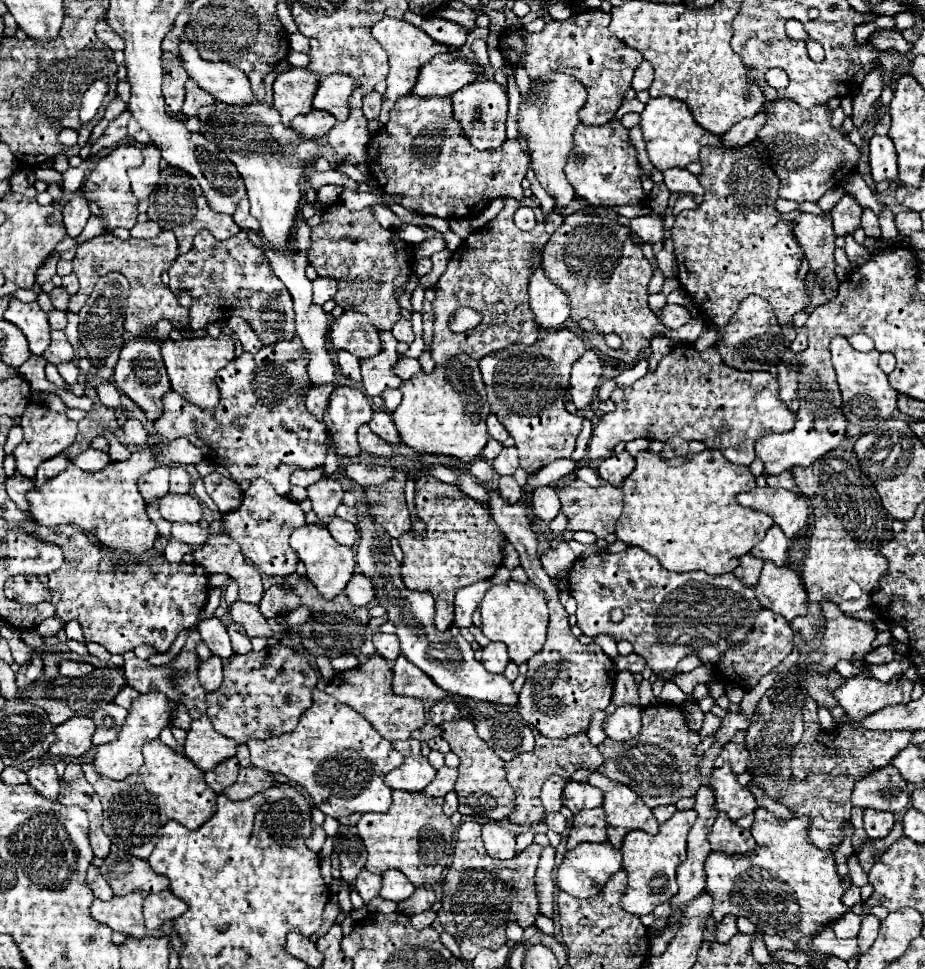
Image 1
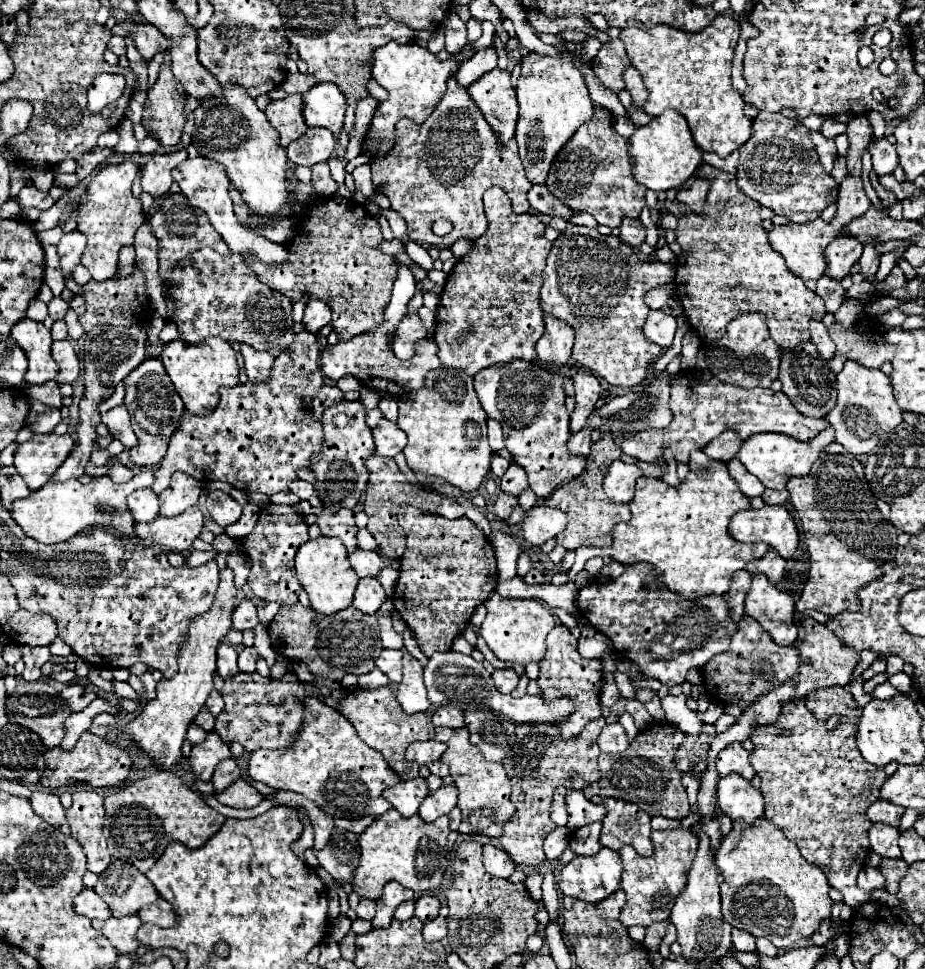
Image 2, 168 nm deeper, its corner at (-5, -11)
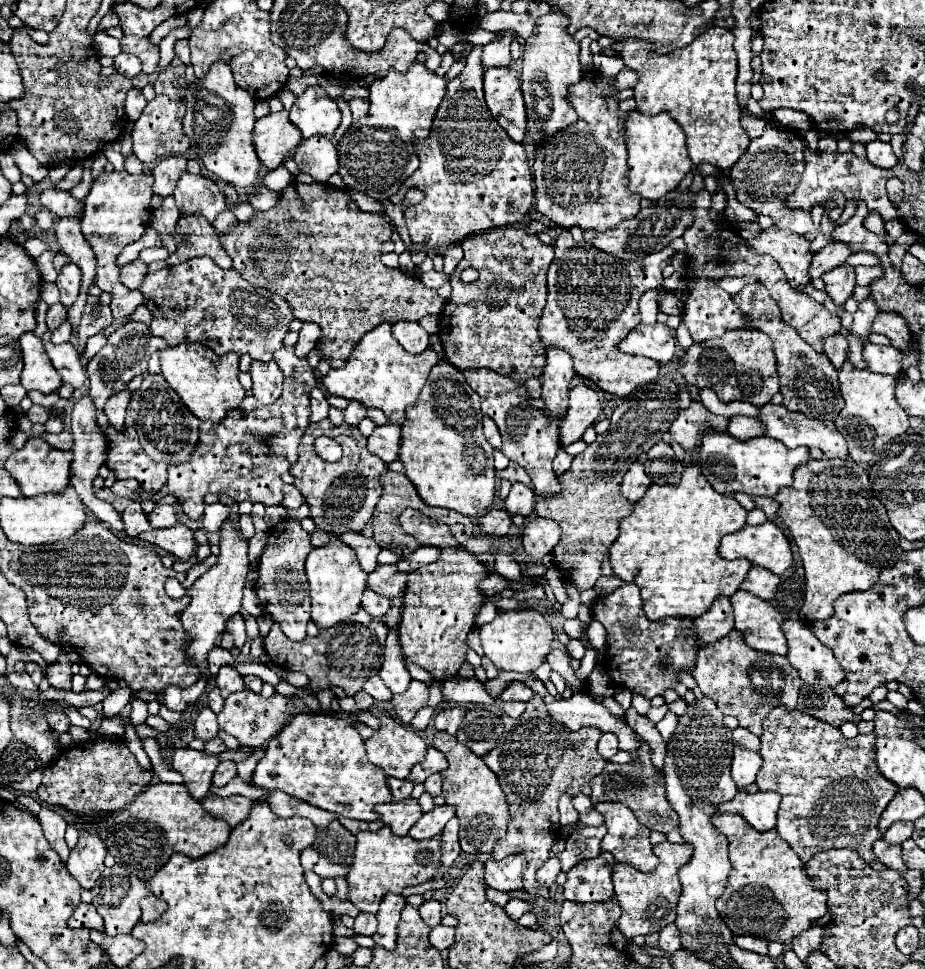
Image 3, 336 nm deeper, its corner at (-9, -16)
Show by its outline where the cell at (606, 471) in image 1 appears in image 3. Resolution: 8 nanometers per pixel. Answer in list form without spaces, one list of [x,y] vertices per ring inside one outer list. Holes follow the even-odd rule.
[[[633,462],[631,468],[625,472],[623,482],[621,482],[621,494],[631,502],[639,502],[645,494],[645,490],[649,488],[651,480],[647,478],[647,474],[643,472],[643,466],[639,462]]]

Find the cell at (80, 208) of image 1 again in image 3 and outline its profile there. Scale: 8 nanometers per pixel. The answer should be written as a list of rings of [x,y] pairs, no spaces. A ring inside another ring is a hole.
[[[67,262],[57,276],[57,288],[61,292],[61,302],[65,308],[69,308],[81,290],[81,268],[75,262]]]

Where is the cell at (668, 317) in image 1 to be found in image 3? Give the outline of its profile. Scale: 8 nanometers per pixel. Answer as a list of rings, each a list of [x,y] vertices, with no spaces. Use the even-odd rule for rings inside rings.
[[[661,322],[641,324],[619,344],[619,350],[635,356],[647,356],[665,364],[673,360],[677,350],[677,340],[667,324]]]

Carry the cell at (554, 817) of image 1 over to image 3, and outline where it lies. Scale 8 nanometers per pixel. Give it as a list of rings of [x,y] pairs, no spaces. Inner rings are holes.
[[[553,856],[553,858],[549,858],[539,870],[537,870],[537,880],[539,880],[539,884],[545,884],[545,886],[551,886],[553,882],[555,882],[555,878],[557,878],[557,874],[561,872],[561,862]]]

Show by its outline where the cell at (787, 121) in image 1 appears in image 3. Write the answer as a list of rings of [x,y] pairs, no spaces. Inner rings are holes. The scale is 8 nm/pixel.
[[[767,124],[763,136],[751,140],[749,148],[745,150],[745,156],[741,156],[741,160],[737,160],[737,164],[729,172],[733,180],[733,188],[737,192],[737,200],[743,206],[759,214],[771,216],[775,220],[775,226],[789,228],[797,234],[807,234],[813,228],[813,220],[809,212],[791,210],[785,204],[787,196],[791,196],[799,184],[797,178],[805,166],[803,152],[805,152],[805,142],[793,128]]]

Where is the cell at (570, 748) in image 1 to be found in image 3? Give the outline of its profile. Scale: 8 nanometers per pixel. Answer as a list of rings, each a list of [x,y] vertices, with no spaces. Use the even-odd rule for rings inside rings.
[[[533,694],[533,700],[527,702],[525,712],[517,720],[509,716],[501,716],[501,720],[505,724],[505,732],[493,752],[489,752],[483,760],[497,774],[513,820],[507,826],[507,836],[497,840],[493,858],[499,860],[507,854],[525,854],[527,870],[523,888],[533,896],[549,898],[549,890],[537,884],[535,872],[549,858],[551,846],[561,830],[557,802],[563,792],[571,796],[591,794],[589,782],[605,766],[605,760],[597,752],[597,742],[603,732],[599,728],[581,728],[579,732],[569,732],[565,726],[549,718],[539,694]]]

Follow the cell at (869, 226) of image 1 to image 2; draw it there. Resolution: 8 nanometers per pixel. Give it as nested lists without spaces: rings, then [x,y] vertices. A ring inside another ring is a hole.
[[[869,243],[869,247],[863,249],[859,265],[861,265],[863,279],[865,281],[873,281],[873,277],[877,275],[877,269],[879,269],[879,255],[875,251],[875,243]]]

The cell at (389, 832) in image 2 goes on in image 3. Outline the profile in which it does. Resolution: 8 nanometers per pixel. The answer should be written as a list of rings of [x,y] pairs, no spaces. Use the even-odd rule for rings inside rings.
[[[389,826],[377,832],[359,832],[355,860],[347,874],[349,900],[361,910],[377,914],[379,902],[385,894],[401,894],[407,886],[425,884],[439,876],[441,870],[441,834],[435,840],[413,840],[405,836],[393,836]]]

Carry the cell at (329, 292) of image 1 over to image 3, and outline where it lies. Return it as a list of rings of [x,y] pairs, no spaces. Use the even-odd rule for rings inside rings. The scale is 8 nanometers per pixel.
[[[305,322],[303,328],[299,330],[299,340],[295,344],[295,352],[299,352],[299,356],[307,356],[309,350],[315,348],[319,336],[321,336],[321,326],[317,326],[313,322]]]

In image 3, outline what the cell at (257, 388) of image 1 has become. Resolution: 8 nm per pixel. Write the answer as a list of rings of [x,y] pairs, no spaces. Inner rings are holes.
[[[283,346],[281,350],[277,350],[273,354],[273,360],[277,362],[280,370],[285,376],[283,382],[282,394],[269,406],[255,402],[253,396],[247,396],[239,408],[233,408],[225,420],[221,420],[219,424],[213,422],[201,422],[199,428],[199,442],[197,448],[193,450],[193,456],[189,456],[189,460],[185,464],[179,466],[169,466],[166,488],[168,493],[177,496],[183,502],[183,512],[191,518],[191,520],[199,520],[203,516],[203,496],[207,492],[215,492],[221,494],[225,492],[227,496],[231,496],[235,502],[261,502],[261,504],[281,504],[281,492],[285,482],[281,480],[281,476],[285,472],[289,472],[289,468],[293,466],[293,462],[297,460],[297,450],[301,444],[301,436],[305,434],[307,426],[309,426],[309,392],[317,386],[317,378],[313,368],[309,366],[307,358],[297,356],[293,346]],[[247,438],[253,438],[255,442],[247,442]]]

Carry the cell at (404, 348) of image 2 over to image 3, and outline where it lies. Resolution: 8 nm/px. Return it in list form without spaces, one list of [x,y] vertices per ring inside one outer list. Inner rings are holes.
[[[397,322],[393,324],[393,338],[411,354],[419,354],[429,348],[429,334],[419,322]]]

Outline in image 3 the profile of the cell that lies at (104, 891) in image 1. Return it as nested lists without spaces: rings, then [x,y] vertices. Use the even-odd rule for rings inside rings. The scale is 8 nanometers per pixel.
[[[83,902],[77,906],[73,916],[67,920],[67,924],[71,928],[95,928],[95,930],[103,930],[101,914],[97,912],[97,908],[93,904],[83,904]]]

